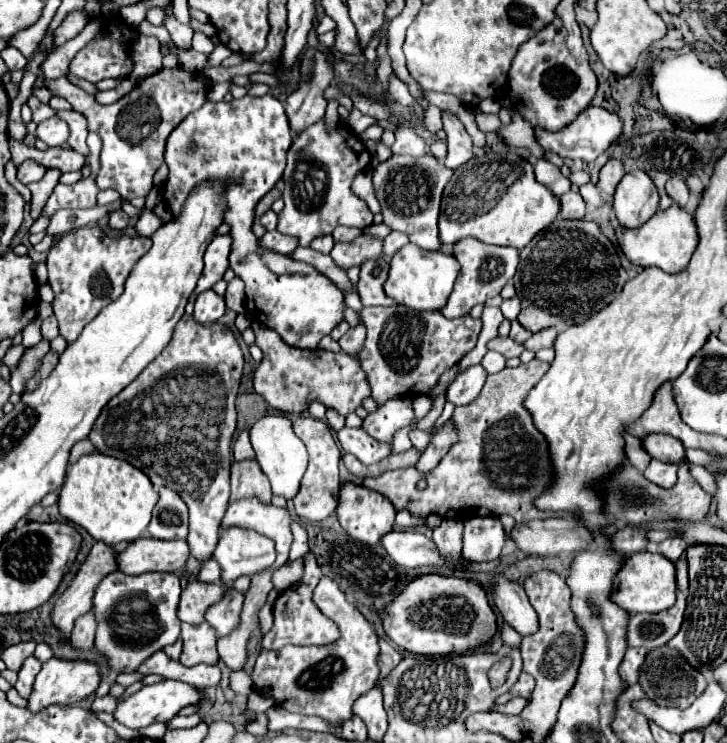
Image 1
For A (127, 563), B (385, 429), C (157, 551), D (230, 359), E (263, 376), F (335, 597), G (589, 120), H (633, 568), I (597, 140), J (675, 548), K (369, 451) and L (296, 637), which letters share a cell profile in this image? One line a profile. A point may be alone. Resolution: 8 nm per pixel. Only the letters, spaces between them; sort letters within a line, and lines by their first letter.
A C
B
D
E
F
G I
H
J
K
L

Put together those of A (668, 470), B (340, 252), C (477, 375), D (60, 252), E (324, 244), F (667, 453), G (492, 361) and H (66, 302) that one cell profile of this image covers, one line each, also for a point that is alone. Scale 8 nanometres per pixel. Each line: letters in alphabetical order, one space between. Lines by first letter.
A
B
C
D H
E
F
G

